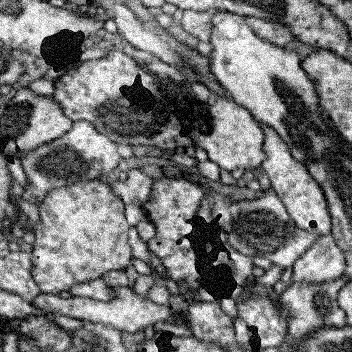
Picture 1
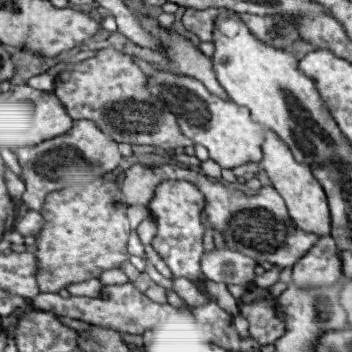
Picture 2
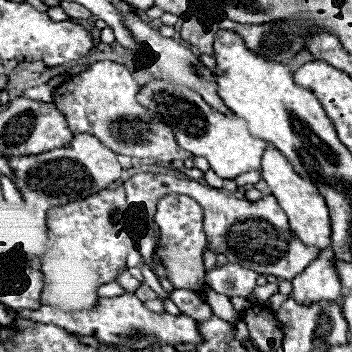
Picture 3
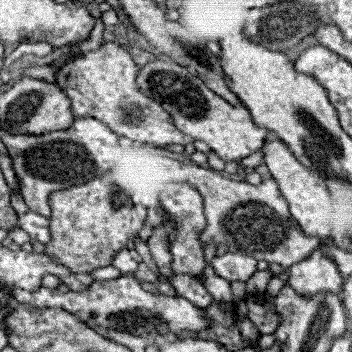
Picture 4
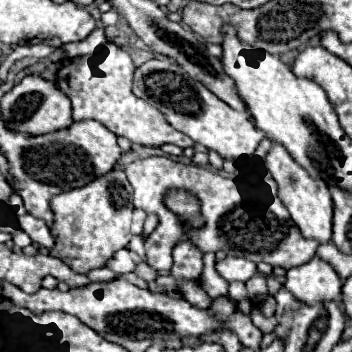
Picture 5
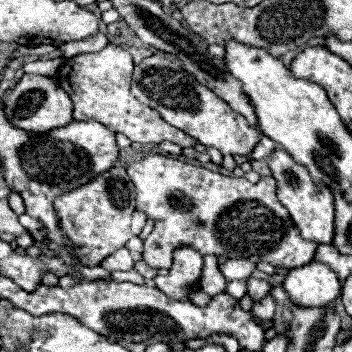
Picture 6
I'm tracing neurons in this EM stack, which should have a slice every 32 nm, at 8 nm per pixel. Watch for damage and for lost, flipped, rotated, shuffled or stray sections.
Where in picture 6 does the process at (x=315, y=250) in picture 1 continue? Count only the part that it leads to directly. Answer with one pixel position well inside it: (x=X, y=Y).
(x=316, y=286)

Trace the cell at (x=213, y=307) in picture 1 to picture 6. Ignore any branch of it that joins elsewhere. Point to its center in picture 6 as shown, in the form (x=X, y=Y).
(x=228, y=342)

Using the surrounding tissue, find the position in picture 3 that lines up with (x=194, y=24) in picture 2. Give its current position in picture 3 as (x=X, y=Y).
(x=192, y=37)

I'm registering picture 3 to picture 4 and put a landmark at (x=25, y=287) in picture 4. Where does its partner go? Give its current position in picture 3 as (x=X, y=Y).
(x=26, y=304)

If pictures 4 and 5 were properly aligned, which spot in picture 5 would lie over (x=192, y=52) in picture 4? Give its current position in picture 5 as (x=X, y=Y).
(x=191, y=54)

